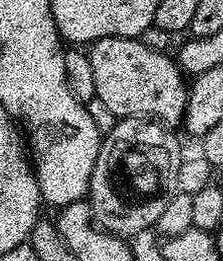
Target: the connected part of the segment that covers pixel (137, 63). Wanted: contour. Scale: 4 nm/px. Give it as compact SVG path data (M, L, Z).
M108 36L88 45L91 74L95 77L96 103L102 104L113 118L144 116L166 126L180 125L189 101L186 73L172 55L164 56L128 36Z

